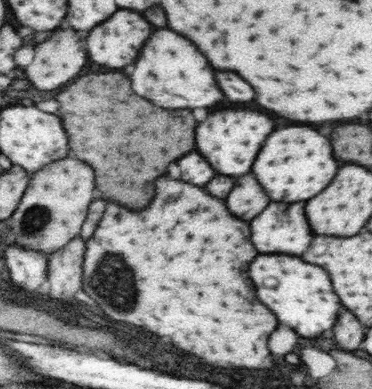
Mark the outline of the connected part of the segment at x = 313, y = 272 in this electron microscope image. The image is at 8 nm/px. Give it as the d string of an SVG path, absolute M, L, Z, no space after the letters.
M258 255L258 261L250 265L250 279L254 281L254 289L258 289L258 297L274 309L278 321L294 329L300 337L318 337L334 325L340 301L324 269L290 255Z

